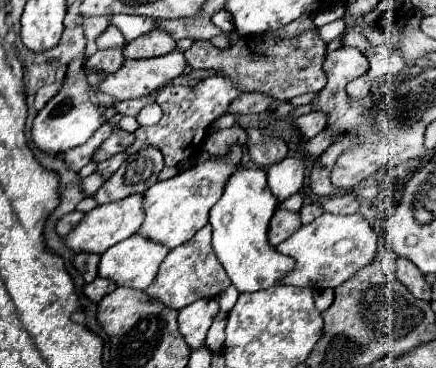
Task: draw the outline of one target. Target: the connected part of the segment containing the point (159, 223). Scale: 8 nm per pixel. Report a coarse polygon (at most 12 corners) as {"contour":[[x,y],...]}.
{"contour":[[224,156],[144,192],[138,232],[170,250],[208,224],[240,164]]}

